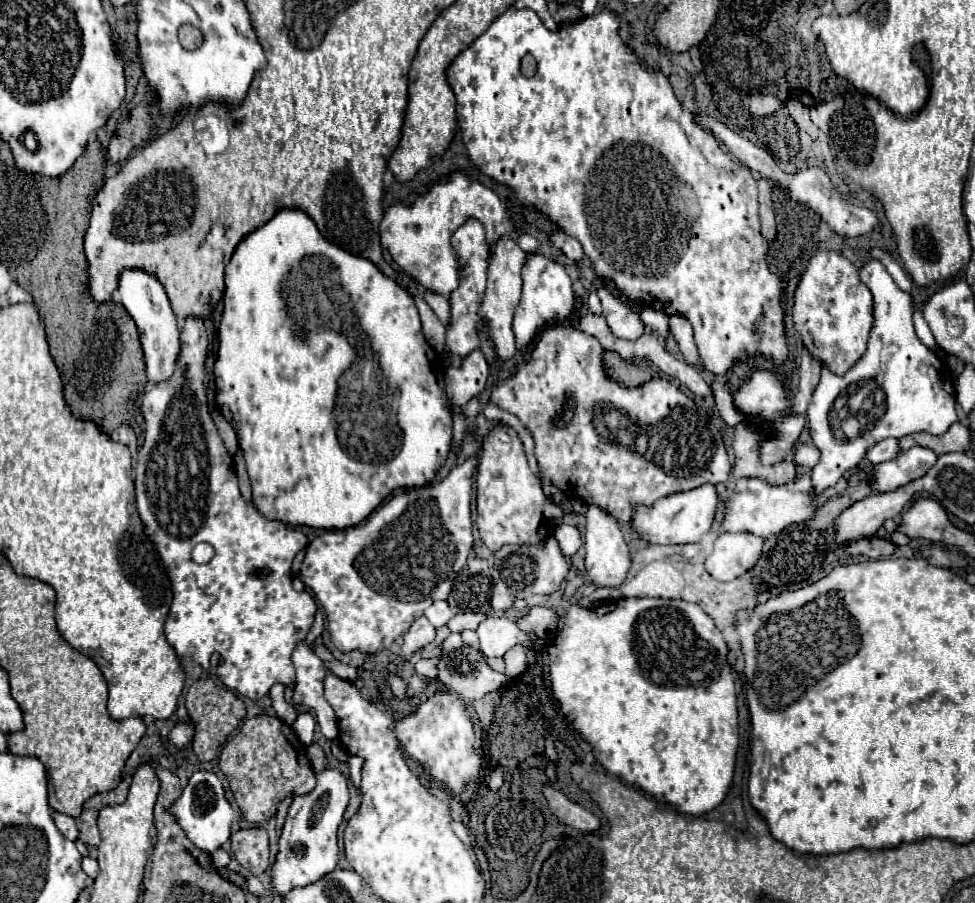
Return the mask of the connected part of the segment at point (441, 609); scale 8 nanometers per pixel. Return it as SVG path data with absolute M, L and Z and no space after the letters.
M435 601L431 607L425 609L425 617L433 623L433 627L443 627L449 623L449 619L453 617L453 611L449 609L447 601Z

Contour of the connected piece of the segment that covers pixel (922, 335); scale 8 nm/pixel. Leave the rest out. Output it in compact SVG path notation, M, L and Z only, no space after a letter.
M915 311L915 315L913 315L913 325L915 325L915 333L917 333L919 341L923 341L923 345L927 345L929 349L937 349L937 343L935 343L935 339L933 339L933 333L931 333L927 321L923 319L923 313L921 313L921 311Z

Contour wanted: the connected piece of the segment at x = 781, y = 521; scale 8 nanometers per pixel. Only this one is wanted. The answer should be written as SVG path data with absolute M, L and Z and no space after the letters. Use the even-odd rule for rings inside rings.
M809 473L787 483L787 485L767 485L759 479L749 479L749 493L735 493L727 503L727 515L723 521L723 529L731 533L755 533L757 537L769 539L771 535L779 533L783 527L799 521L811 521L815 513L831 499L839 497L839 493L847 491L847 479L839 479L831 489L825 489L823 493L811 493L811 477Z

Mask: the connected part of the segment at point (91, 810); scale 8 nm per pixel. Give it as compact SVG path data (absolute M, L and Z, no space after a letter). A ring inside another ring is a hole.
M132 775L123 777L123 781L117 785L117 789L93 795L85 805L83 813L77 817L77 827L79 827L79 839L85 845L99 845L99 829L97 829L97 815L101 807L105 805L115 805L123 803L128 795L129 787L132 781Z

